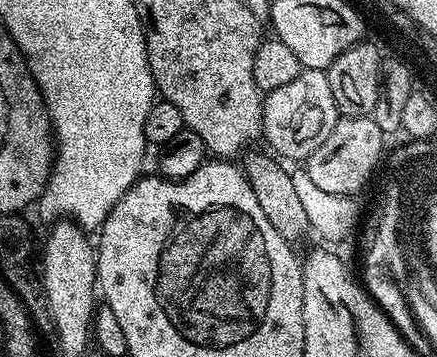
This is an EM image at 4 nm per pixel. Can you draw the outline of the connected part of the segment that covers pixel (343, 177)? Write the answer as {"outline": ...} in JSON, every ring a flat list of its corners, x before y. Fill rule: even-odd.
{"outline":[[342,116,335,123,331,135,327,136,323,145,303,165,307,175,311,175,311,183,315,183,315,187,322,191,331,191,335,195,353,197,368,183,369,176,376,171,377,164,382,164,383,154,386,152,385,137,373,120,372,116]]}

